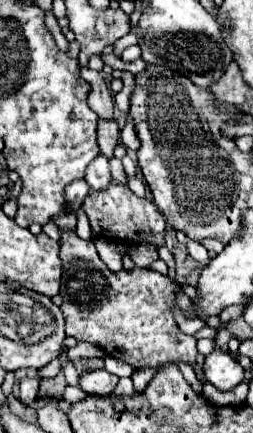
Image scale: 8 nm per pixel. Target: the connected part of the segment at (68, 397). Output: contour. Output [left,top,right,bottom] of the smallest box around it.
[63,385,87,403]

